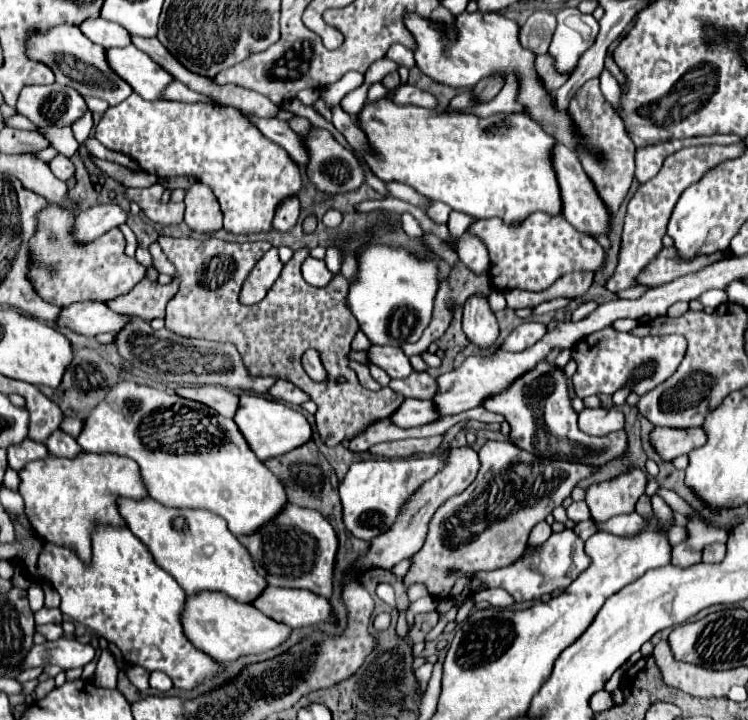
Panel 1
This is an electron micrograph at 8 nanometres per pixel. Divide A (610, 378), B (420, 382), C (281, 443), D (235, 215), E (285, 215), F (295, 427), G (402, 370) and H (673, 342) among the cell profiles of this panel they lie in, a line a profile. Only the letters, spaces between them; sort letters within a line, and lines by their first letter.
A H
B
C F
D
E
G

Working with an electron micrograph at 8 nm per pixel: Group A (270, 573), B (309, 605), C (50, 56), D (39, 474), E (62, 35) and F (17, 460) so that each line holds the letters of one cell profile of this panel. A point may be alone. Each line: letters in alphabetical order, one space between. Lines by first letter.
A
B
C E
D
F

